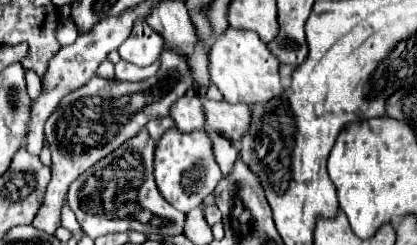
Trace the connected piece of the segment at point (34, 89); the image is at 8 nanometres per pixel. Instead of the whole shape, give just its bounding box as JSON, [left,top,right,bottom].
[26,70,40,100]

